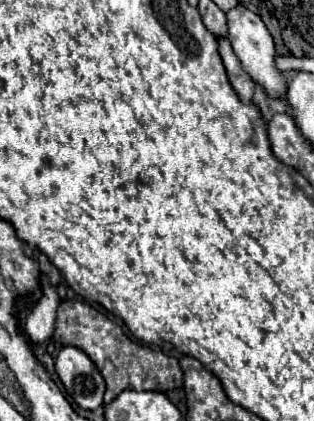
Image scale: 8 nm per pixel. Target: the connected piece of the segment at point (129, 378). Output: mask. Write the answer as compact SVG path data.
M76 300L76 302L62 302L58 306L54 340L60 340L62 344L70 344L70 346L84 350L92 358L92 362L100 368L100 372L106 380L104 404L110 404L124 390L168 392L168 390L182 388L184 374L182 374L182 368L176 358L166 356L160 350L152 350L150 346L132 342L116 322L112 322L104 314L96 312L86 302Z

